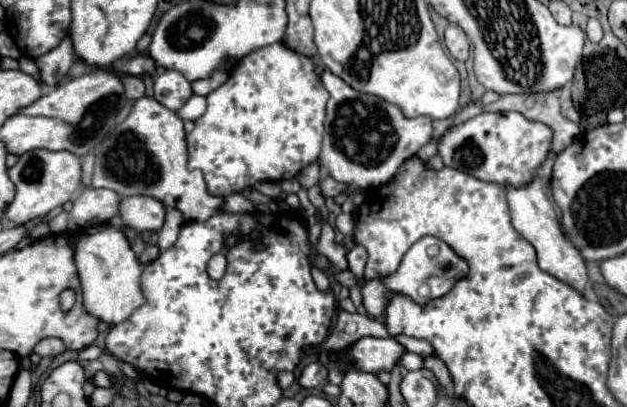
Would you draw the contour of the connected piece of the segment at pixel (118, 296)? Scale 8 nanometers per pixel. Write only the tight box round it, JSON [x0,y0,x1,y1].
[71,223,145,325]

